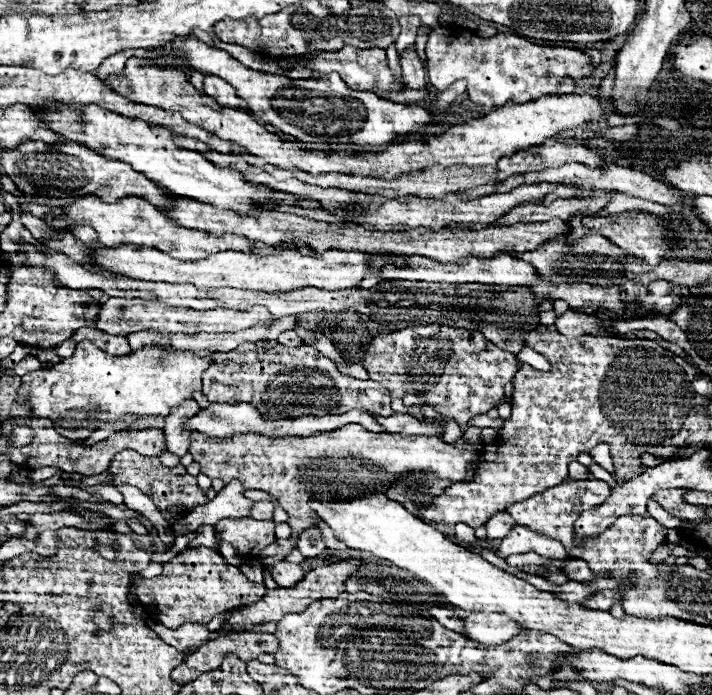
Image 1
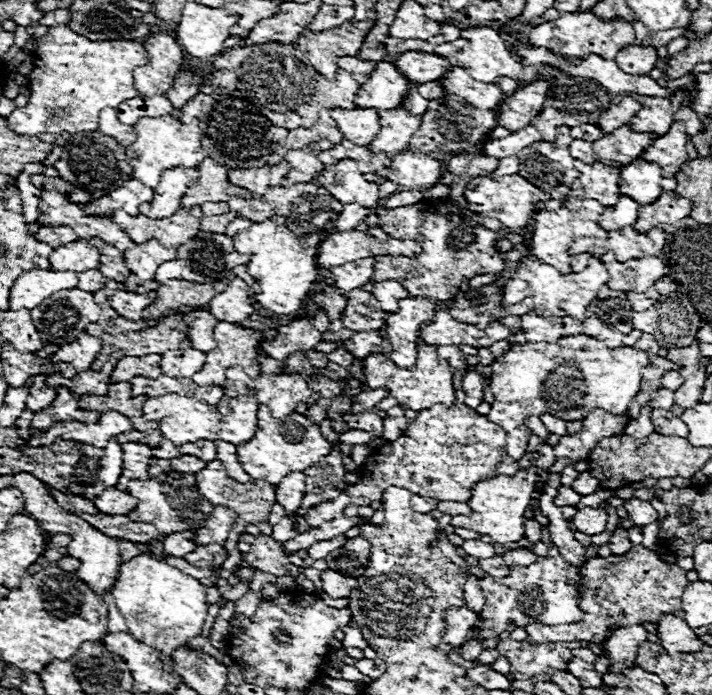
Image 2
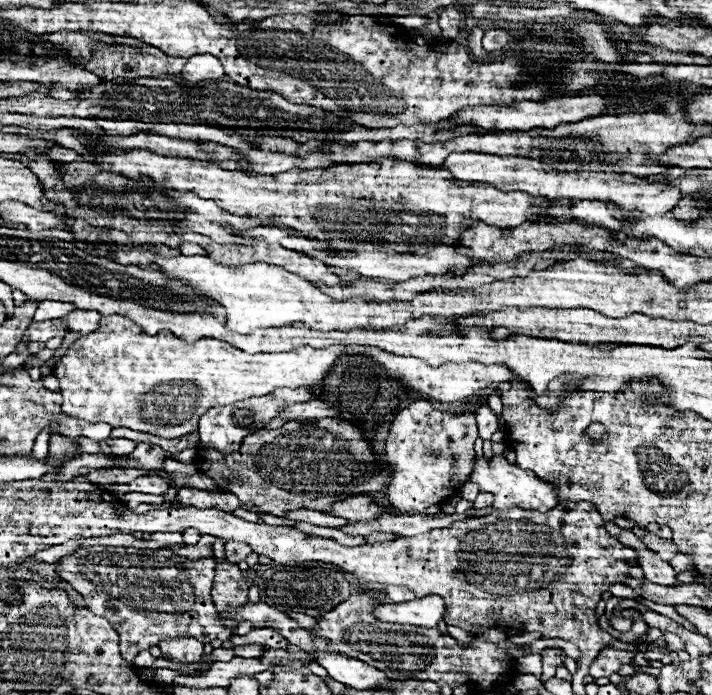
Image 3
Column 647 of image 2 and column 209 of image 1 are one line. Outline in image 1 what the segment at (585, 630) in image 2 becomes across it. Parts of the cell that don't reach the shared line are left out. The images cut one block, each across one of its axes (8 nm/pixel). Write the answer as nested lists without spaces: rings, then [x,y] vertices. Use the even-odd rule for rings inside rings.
[[[198,546],[188,548],[174,556],[170,562],[164,564],[164,572],[154,578],[142,578],[140,574],[130,574],[136,578],[134,582],[134,596],[144,606],[146,614],[166,626],[178,628],[186,622],[208,624],[216,614],[228,612],[232,608],[240,608],[244,604],[252,604],[266,594],[264,584],[250,582],[236,566],[228,564],[216,550]]]

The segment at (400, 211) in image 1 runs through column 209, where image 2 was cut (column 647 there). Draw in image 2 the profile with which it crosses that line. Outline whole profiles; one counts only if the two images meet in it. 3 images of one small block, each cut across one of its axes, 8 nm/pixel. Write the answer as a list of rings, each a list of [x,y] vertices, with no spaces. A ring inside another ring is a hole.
[[[674,122],[670,132],[658,136],[654,144],[648,146],[646,152],[642,152],[642,158],[660,164],[660,168],[664,168],[664,178],[674,176],[680,166],[688,160],[684,122]]]

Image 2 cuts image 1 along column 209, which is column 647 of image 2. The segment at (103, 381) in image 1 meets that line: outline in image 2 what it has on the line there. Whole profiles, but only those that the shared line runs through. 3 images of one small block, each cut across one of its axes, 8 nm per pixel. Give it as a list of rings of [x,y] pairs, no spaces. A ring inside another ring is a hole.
[[[566,336],[554,344],[522,344],[512,345],[512,348],[498,356],[490,368],[490,388],[494,394],[492,410],[488,412],[488,418],[502,426],[504,430],[514,430],[522,420],[528,416],[542,416],[544,412],[554,412],[554,416],[562,420],[584,420],[588,412],[594,408],[602,408],[608,414],[624,416],[628,414],[628,406],[632,398],[640,392],[642,382],[642,368],[650,364],[648,354],[634,348],[634,346],[620,346],[620,348],[608,348],[604,342],[592,338],[592,336]]]

